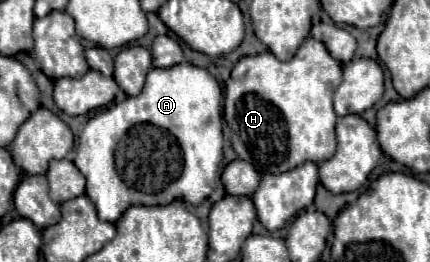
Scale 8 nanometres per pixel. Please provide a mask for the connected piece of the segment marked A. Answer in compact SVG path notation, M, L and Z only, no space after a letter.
M178 63L170 69L152 67L138 97L126 97L122 103L114 103L90 117L78 137L74 165L86 177L86 195L94 203L98 219L116 223L130 205L168 205L176 199L200 205L214 191L214 181L224 159L220 103L222 89L206 69Z

